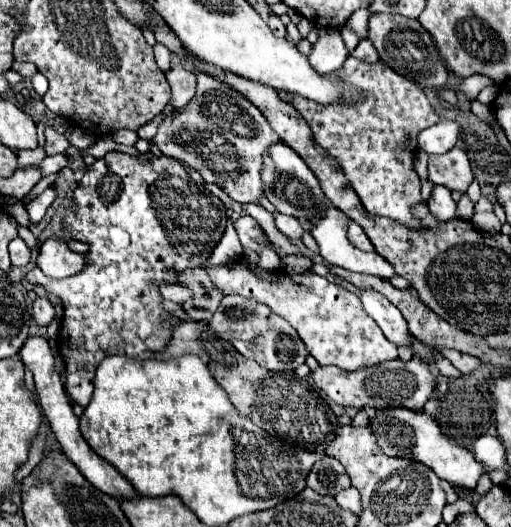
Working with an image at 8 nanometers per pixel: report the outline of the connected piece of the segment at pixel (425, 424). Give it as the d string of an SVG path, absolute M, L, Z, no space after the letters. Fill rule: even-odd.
M395 408L395 410L373 410L373 412L369 410L367 414L369 414L371 430L377 436L377 444L381 446L381 450L387 456L423 462L439 478L447 480L453 486L461 486L461 488L469 488L469 490L473 490L477 486L477 480L483 476L485 468L473 458L473 454L467 448L457 446L457 442L449 440L441 432L439 422L433 416L425 414L423 410L413 412L413 410Z

